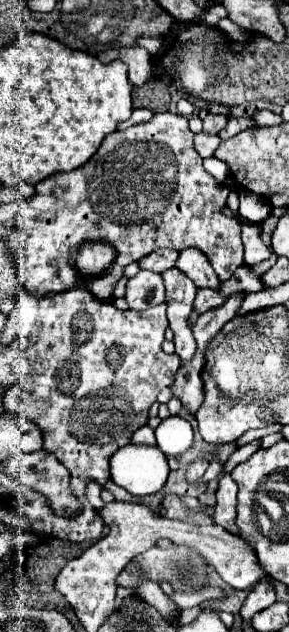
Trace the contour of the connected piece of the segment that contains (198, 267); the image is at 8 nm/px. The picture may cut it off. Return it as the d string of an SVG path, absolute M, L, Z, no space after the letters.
M187 247L179 251L179 259L175 263L177 269L181 269L197 287L219 287L217 273L213 273L213 267L209 265L209 259L199 249Z

